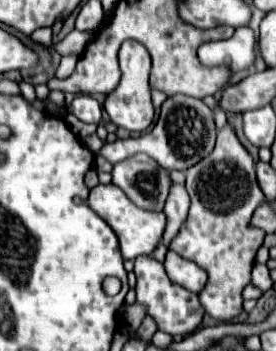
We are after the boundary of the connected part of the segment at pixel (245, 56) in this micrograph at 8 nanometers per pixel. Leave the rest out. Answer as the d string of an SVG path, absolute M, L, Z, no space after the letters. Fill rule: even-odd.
M249 26L235 28L235 34L229 40L207 42L199 52L199 60L203 66L219 66L225 64L233 68L233 72L245 70L253 62L255 34Z

